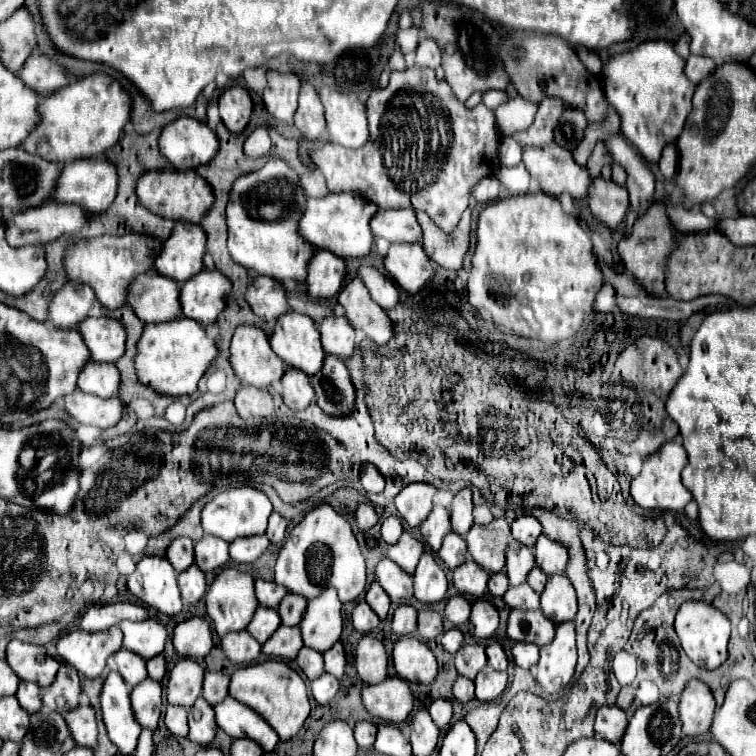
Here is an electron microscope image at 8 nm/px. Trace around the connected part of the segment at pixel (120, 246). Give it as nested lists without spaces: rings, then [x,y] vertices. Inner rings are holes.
[[[128,233],[122,237],[114,235],[100,235],[90,239],[72,239],[64,253],[64,273],[70,281],[82,281],[94,289],[96,301],[108,309],[114,311],[126,303],[126,287],[128,283],[140,275],[152,269],[154,255],[158,253],[160,243],[146,235]],[[140,253],[140,255],[136,255]]]

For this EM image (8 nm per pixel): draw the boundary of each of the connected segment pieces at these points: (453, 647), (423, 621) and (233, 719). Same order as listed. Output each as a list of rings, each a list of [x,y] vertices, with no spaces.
[[[450,629],[442,635],[442,647],[448,651],[448,653],[456,653],[464,643],[464,635],[460,629]]]
[[[422,607],[418,611],[418,637],[420,641],[428,643],[434,637],[438,637],[444,631],[442,627],[442,615],[434,611],[432,607]]]
[[[226,697],[222,703],[218,703],[214,707],[214,713],[216,713],[214,715],[216,725],[232,739],[248,737],[252,741],[258,741],[258,745],[262,745],[264,753],[274,751],[274,747],[278,745],[278,737],[276,737],[274,729],[270,729],[270,725],[258,713],[254,713],[240,701]]]

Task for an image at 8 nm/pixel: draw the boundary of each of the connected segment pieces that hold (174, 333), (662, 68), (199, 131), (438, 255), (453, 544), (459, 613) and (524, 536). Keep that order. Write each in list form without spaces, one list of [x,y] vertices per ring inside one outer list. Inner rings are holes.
[[[180,317],[162,325],[146,325],[136,345],[136,377],[142,385],[150,385],[158,395],[192,395],[196,391],[196,383],[204,375],[216,353],[218,351],[214,339],[210,339],[204,327],[192,319]]]
[[[652,39],[652,41],[640,43],[638,47],[634,47],[630,51],[610,55],[602,69],[606,99],[614,107],[614,111],[620,115],[620,131],[642,153],[642,157],[648,163],[658,163],[662,149],[666,145],[678,141],[678,137],[684,129],[684,121],[692,111],[692,95],[696,91],[696,85],[686,79],[684,65],[686,65],[686,61],[682,57],[678,57],[678,53],[674,49],[674,41]]]
[[[178,117],[168,123],[158,145],[162,157],[174,169],[198,169],[198,165],[206,165],[218,153],[216,133],[206,123],[190,117]]]
[[[416,211],[416,217],[422,227],[426,255],[444,269],[460,269],[464,255],[468,251],[468,243],[470,243],[470,239],[468,239],[470,219],[466,219],[466,217],[460,219],[460,225],[454,229],[454,233],[446,235],[442,229],[438,229],[434,225],[434,221],[426,213]]]
[[[448,533],[442,541],[442,547],[438,551],[438,557],[448,569],[456,569],[466,561],[466,541],[458,533]]]
[[[454,595],[448,599],[444,617],[454,625],[454,627],[464,627],[470,617],[470,601],[464,599],[462,595]]]
[[[522,515],[512,523],[512,537],[526,547],[532,547],[540,533],[542,533],[542,527],[532,515]]]

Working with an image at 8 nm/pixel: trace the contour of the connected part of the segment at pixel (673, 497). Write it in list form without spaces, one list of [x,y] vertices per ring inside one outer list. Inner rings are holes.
[[[678,439],[668,441],[654,455],[646,457],[640,475],[632,479],[630,493],[632,493],[632,499],[636,501],[636,505],[640,505],[642,509],[682,511],[692,501],[690,491],[682,485],[682,479],[680,479],[680,473],[686,467],[686,461],[688,461],[686,459],[686,451],[684,451],[684,447],[682,447],[682,443]]]

